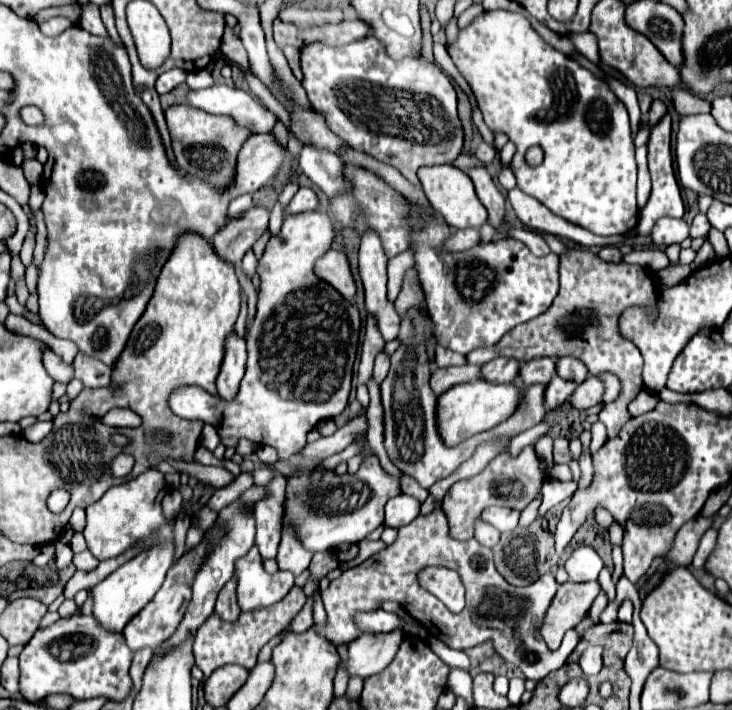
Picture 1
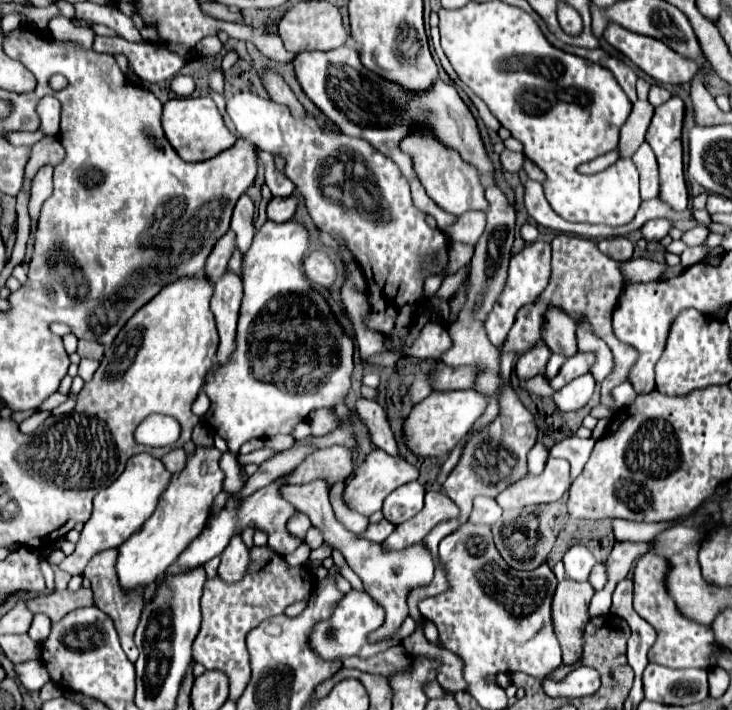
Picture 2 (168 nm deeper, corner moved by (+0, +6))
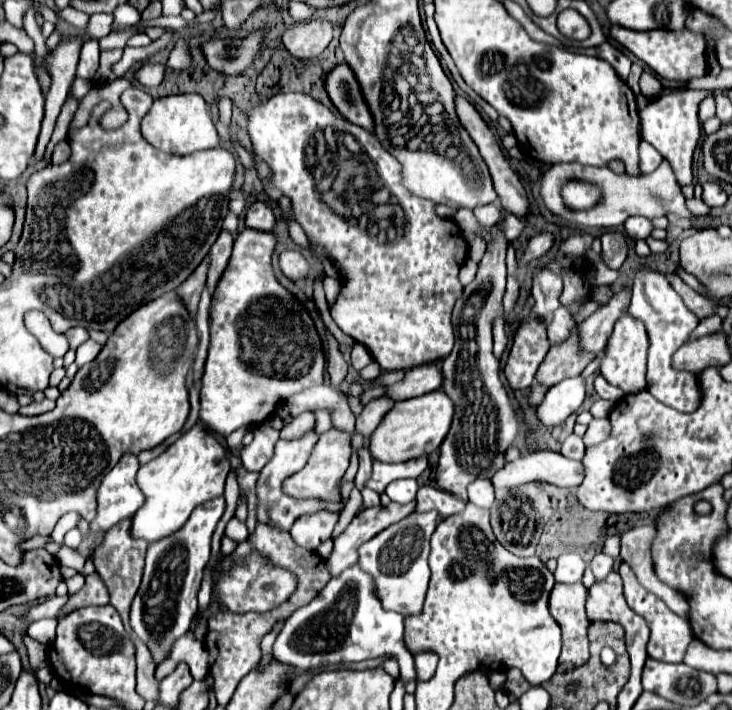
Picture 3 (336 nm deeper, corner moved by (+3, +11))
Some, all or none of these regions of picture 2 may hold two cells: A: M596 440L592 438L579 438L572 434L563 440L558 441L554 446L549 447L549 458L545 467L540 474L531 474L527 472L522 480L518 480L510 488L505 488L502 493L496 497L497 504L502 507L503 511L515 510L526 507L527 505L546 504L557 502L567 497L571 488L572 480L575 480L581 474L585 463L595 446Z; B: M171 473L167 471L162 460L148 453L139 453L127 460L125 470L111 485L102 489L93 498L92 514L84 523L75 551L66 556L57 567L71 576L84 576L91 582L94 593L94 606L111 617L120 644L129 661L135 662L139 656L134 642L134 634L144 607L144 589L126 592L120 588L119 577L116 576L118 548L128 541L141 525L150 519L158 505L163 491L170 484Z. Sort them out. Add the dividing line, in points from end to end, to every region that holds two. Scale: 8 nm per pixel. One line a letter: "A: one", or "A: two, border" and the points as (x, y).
A: two, border (550, 456), (561, 457), (567, 462), (569, 465), (569, 476), (572, 479)
B: two, border (117, 548), (107, 548), (97, 552), (84, 567), (82, 575)

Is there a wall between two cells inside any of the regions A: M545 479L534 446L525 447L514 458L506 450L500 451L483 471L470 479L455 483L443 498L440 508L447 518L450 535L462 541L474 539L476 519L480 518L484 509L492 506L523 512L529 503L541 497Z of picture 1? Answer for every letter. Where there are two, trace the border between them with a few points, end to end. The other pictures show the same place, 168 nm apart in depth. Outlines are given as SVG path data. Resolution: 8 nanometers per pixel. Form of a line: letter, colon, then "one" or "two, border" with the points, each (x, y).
A: one

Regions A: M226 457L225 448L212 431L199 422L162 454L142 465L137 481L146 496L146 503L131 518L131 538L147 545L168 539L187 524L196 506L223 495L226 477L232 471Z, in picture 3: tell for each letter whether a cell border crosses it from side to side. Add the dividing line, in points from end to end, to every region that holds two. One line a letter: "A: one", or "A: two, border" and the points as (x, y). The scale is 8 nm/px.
A: one

